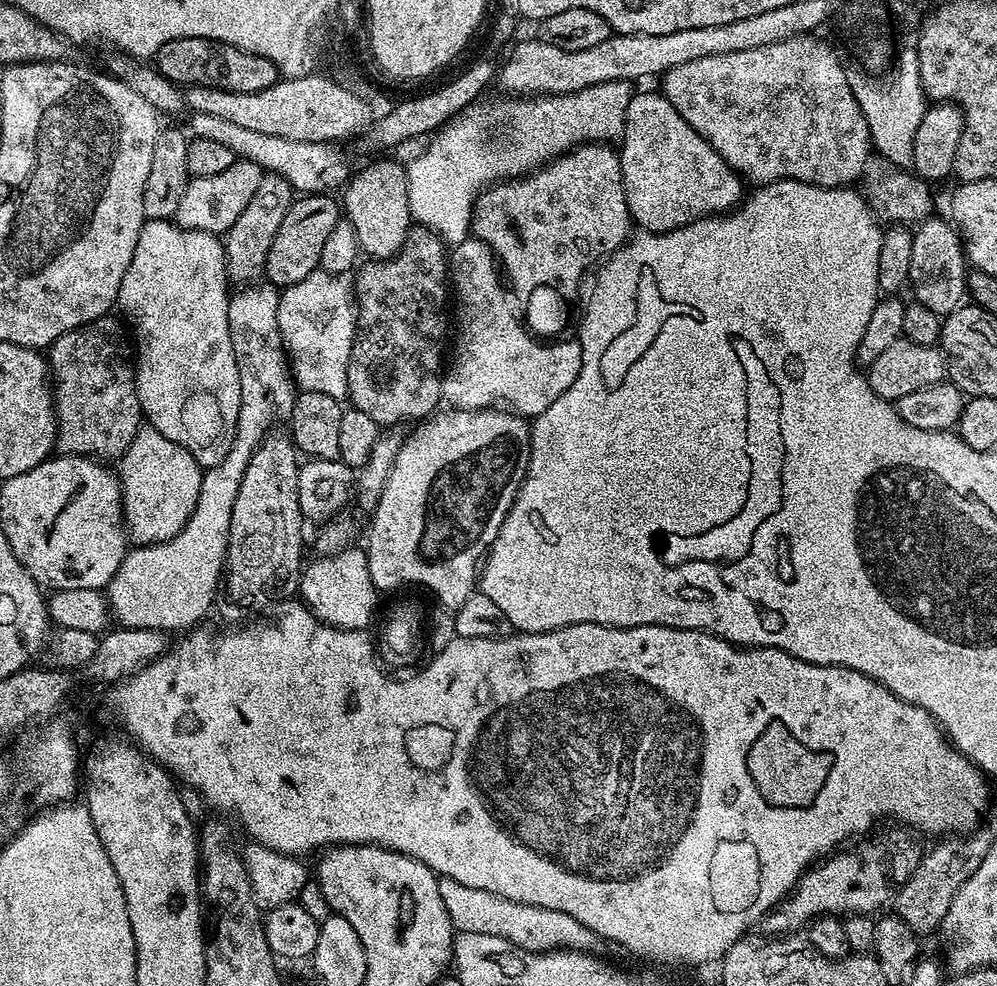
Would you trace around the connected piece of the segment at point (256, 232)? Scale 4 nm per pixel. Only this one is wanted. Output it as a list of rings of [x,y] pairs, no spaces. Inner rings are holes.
[[[269,172],[264,174],[249,205],[242,210],[238,222],[234,222],[234,226],[228,229],[224,240],[228,276],[233,283],[246,284],[263,275],[270,245],[293,199],[294,189],[287,178]]]

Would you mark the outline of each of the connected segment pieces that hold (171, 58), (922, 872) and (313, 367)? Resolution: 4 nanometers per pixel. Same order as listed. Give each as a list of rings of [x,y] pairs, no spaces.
[[[174,38],[166,42],[166,46],[158,49],[154,57],[154,67],[167,80],[173,80],[182,86],[190,86],[190,70],[192,70],[192,85],[205,84],[211,88],[221,88],[231,92],[257,92],[268,88],[264,84],[256,84],[262,74],[258,62],[266,62],[268,66],[266,74],[270,70],[276,70],[270,58],[262,58],[258,54],[250,54],[246,50],[210,38]]]
[[[940,842],[937,848],[932,848],[929,852],[925,851],[920,857],[920,865],[914,870],[914,874],[908,876],[905,884],[901,884],[894,896],[895,916],[902,922],[906,922],[906,926],[910,926],[910,930],[918,938],[925,938],[937,931],[940,924],[946,918],[946,910],[950,910],[950,902],[954,902],[954,894],[958,894],[958,890],[962,886],[962,882],[966,882],[966,878],[970,878],[970,874],[974,874],[974,870],[978,870],[980,865],[980,856],[967,856],[962,849],[956,844],[944,844],[948,842]]]
[[[317,270],[306,274],[302,282],[294,282],[280,292],[278,330],[284,339],[284,351],[290,361],[291,374],[303,391],[330,394],[330,398],[348,400],[348,359],[356,338],[354,280],[351,275]]]

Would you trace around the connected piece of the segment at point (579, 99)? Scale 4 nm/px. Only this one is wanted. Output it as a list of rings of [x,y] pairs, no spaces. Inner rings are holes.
[[[612,80],[560,95],[510,98],[514,100],[484,98],[470,105],[439,129],[427,141],[429,144],[425,146],[424,153],[407,165],[408,201],[413,221],[421,228],[431,228],[448,246],[469,239],[472,210],[481,192],[493,187],[494,182],[523,178],[581,144],[619,141],[624,135],[626,106],[633,95],[634,88],[629,81]]]

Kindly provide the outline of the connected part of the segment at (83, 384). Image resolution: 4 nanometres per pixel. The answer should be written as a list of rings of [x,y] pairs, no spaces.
[[[109,314],[70,330],[59,336],[47,349],[46,363],[50,369],[50,384],[54,389],[55,447],[65,456],[86,456],[100,462],[119,461],[142,426],[142,413],[136,393],[134,348],[129,333],[128,336],[124,333],[125,325],[120,325],[114,317]]]

